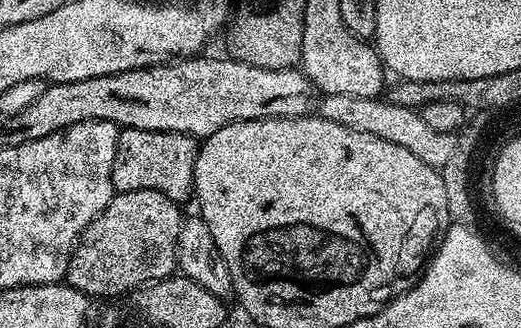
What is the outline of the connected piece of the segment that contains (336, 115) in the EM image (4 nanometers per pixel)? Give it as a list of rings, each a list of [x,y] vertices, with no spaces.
[[[338,94],[324,95],[321,100],[320,105],[318,103],[316,107],[321,118],[334,121],[338,125],[345,125],[348,129],[381,137],[383,140],[393,142],[394,145],[401,145],[431,167],[442,168],[456,151],[457,134],[444,134],[430,129],[430,125],[427,125],[415,108],[399,106],[388,99],[347,97]]]

